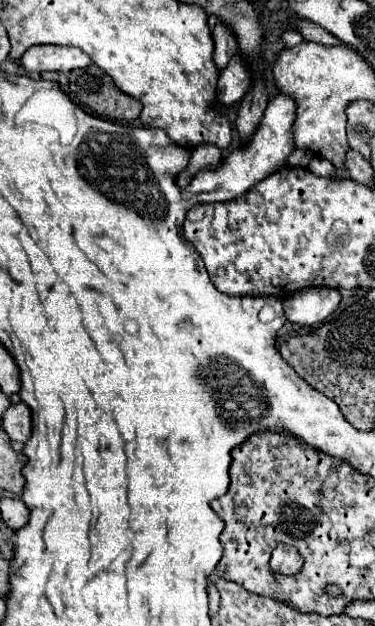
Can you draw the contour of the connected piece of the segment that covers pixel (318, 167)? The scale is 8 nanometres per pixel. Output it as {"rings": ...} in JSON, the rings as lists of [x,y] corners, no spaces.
{"rings":[[[313,157],[307,165],[307,169],[311,173],[317,173],[317,175],[333,175],[333,163],[321,159],[321,157]]]}

